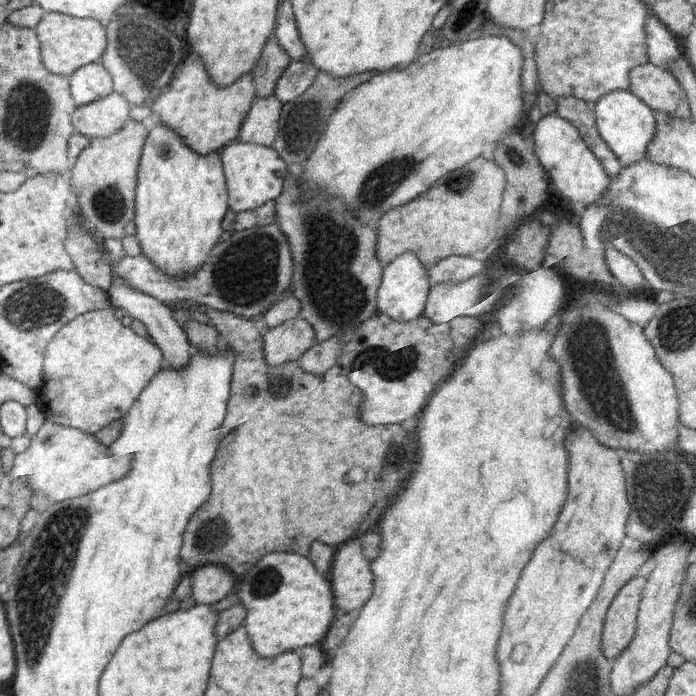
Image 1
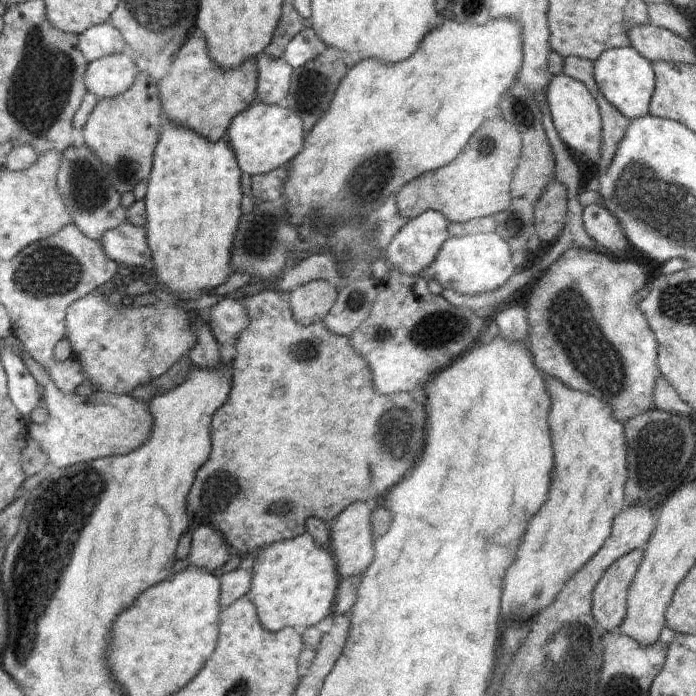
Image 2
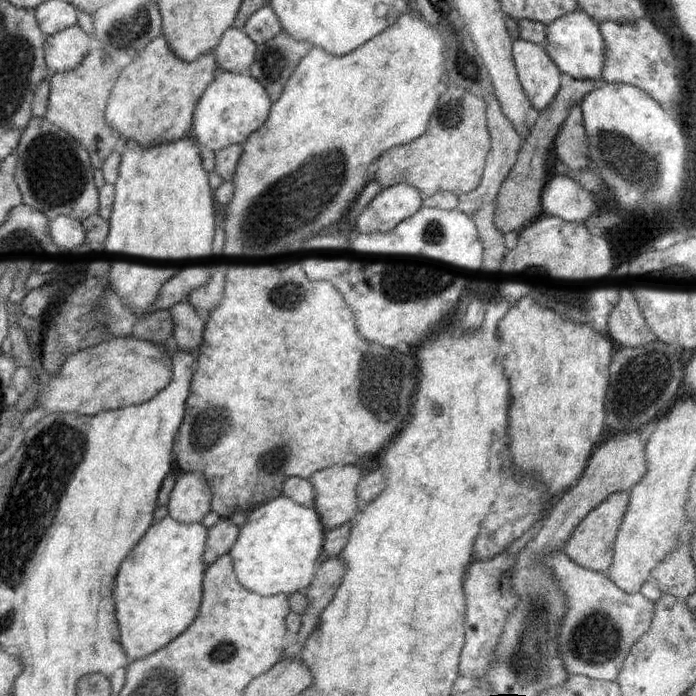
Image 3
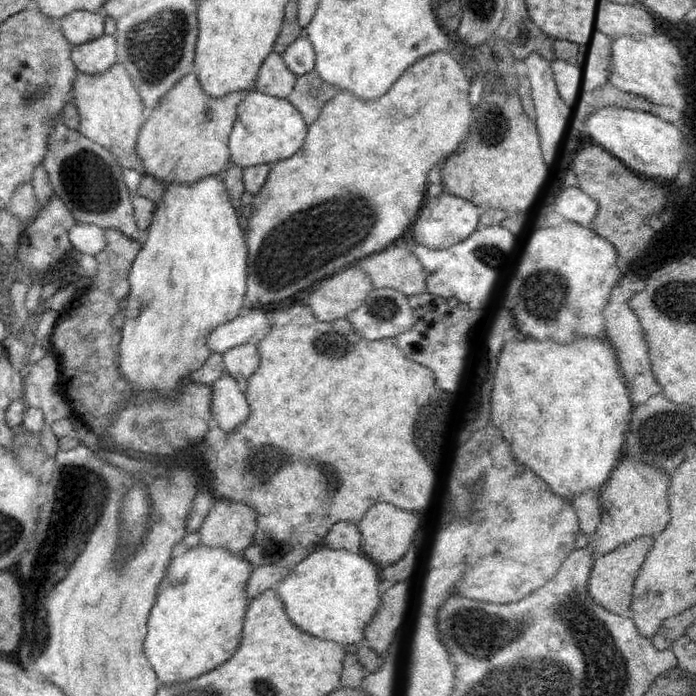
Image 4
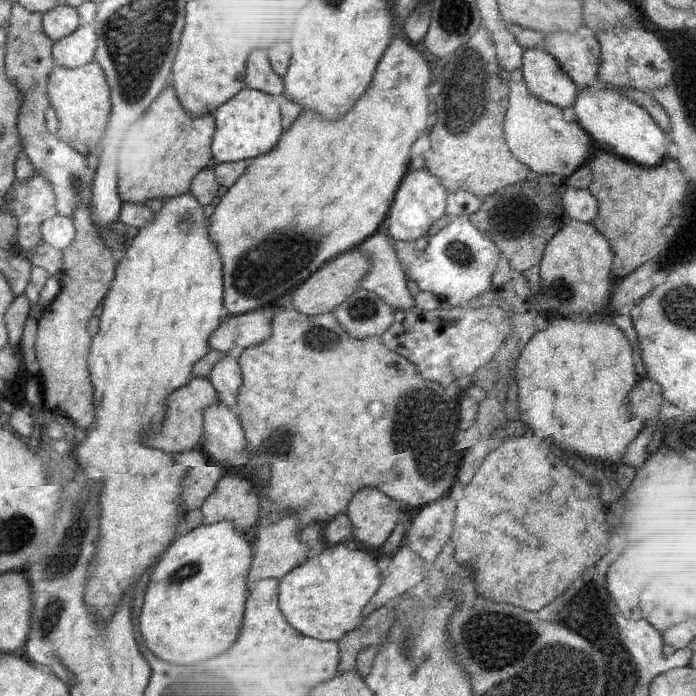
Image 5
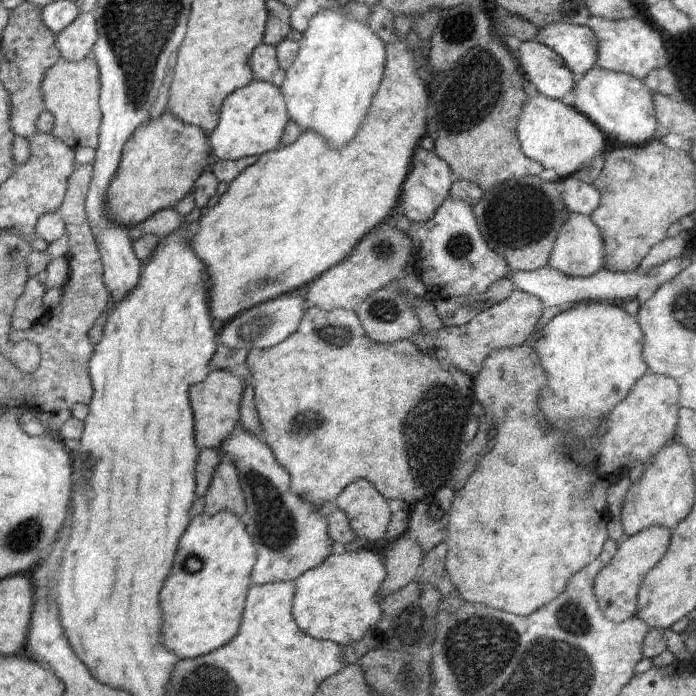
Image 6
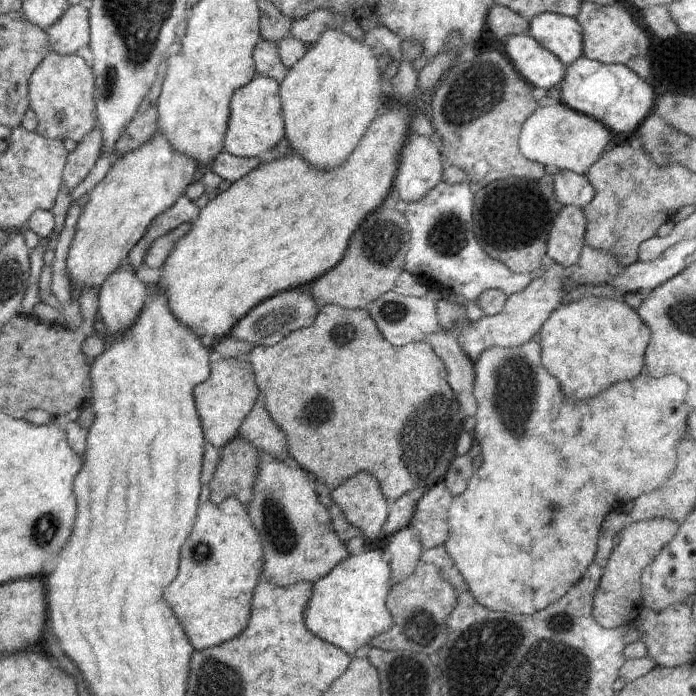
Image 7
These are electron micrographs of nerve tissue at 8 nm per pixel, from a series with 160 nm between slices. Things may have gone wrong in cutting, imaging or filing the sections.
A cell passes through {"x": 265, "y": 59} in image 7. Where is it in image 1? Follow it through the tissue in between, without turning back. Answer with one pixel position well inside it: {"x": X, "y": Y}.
{"x": 261, "y": 126}

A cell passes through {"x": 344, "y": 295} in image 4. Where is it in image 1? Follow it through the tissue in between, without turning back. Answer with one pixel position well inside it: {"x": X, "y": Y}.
{"x": 294, "y": 340}

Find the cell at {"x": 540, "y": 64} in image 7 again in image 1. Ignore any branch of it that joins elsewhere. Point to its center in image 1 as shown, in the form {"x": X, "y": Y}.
{"x": 573, "y": 172}

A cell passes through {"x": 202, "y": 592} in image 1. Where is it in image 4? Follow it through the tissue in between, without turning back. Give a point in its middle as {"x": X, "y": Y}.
{"x": 230, "y": 527}

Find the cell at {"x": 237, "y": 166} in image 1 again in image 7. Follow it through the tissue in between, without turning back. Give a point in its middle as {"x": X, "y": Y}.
{"x": 258, "y": 126}

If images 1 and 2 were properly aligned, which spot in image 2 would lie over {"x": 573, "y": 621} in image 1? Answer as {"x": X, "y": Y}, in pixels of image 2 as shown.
{"x": 568, "y": 596}

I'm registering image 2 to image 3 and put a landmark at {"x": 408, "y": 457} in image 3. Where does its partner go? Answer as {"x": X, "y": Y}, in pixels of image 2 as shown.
{"x": 431, "y": 498}

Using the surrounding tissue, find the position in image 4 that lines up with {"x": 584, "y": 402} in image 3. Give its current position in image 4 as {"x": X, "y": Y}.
{"x": 592, "y": 454}

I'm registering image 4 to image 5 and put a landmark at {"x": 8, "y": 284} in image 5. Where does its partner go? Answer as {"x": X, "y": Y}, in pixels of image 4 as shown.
{"x": 22, "y": 284}

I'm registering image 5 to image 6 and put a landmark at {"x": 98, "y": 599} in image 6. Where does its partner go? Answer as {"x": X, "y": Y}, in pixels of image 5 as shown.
{"x": 106, "y": 598}

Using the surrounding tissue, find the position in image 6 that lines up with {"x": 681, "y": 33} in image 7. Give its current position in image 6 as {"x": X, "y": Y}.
{"x": 681, "y": 33}

